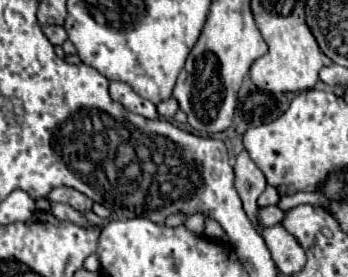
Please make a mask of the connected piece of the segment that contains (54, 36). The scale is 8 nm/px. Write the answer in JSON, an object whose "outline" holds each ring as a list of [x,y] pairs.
{"outline":[[[41,25],[45,37],[53,43],[53,45],[63,45],[63,41],[67,39],[67,33],[63,27],[57,27],[57,25]]]}

